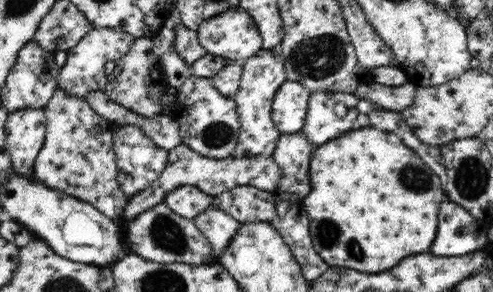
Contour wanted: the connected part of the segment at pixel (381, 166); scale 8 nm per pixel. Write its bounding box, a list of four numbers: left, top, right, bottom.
[302,126,447,273]

